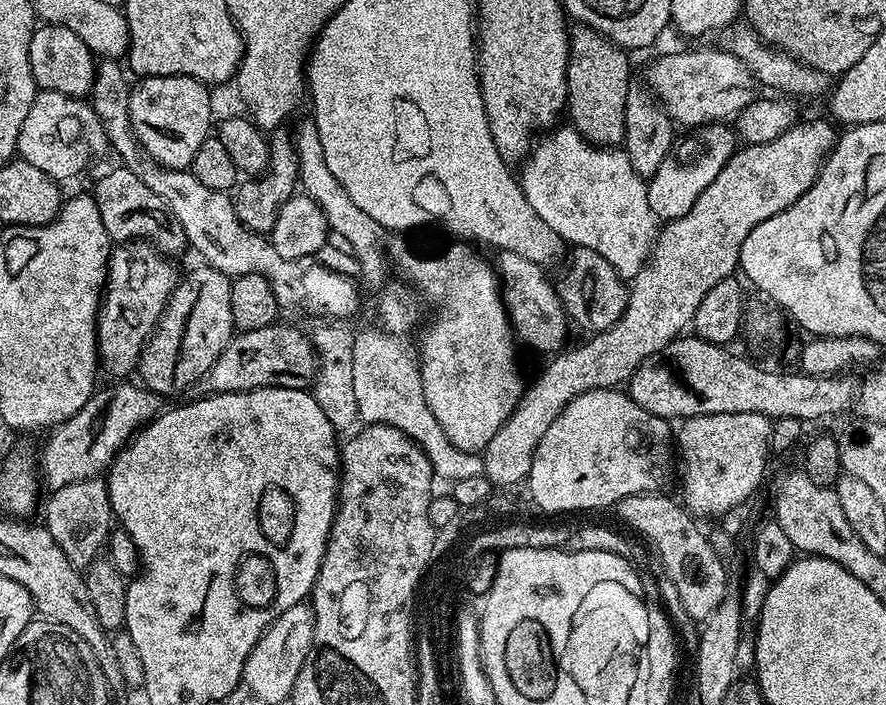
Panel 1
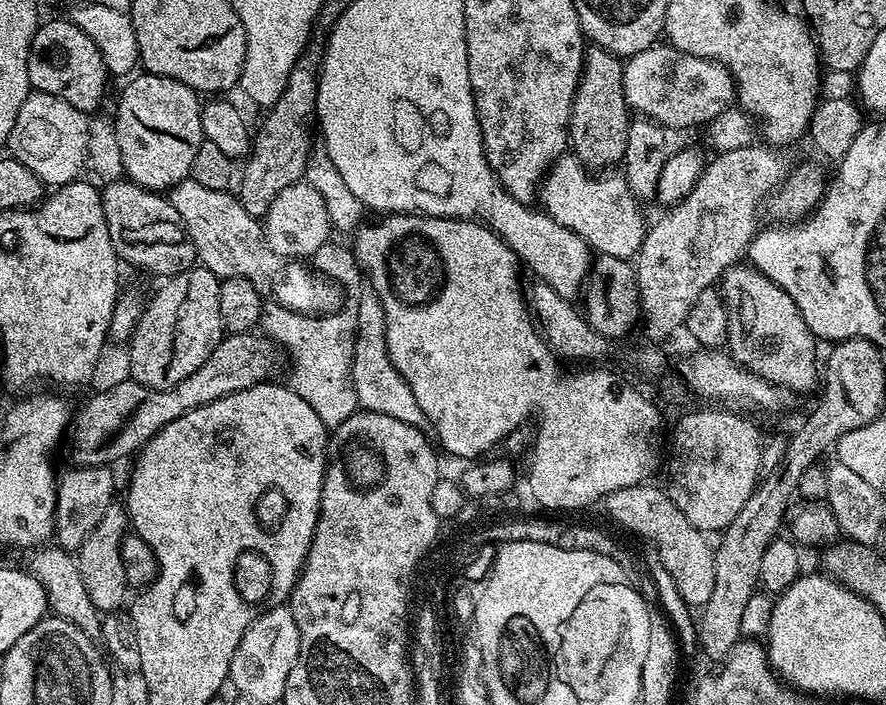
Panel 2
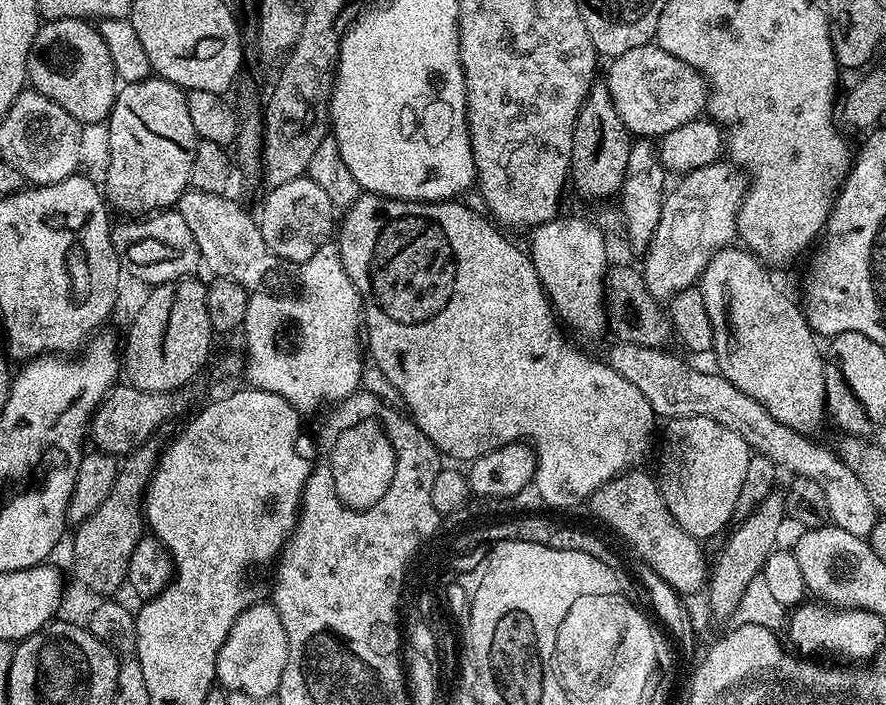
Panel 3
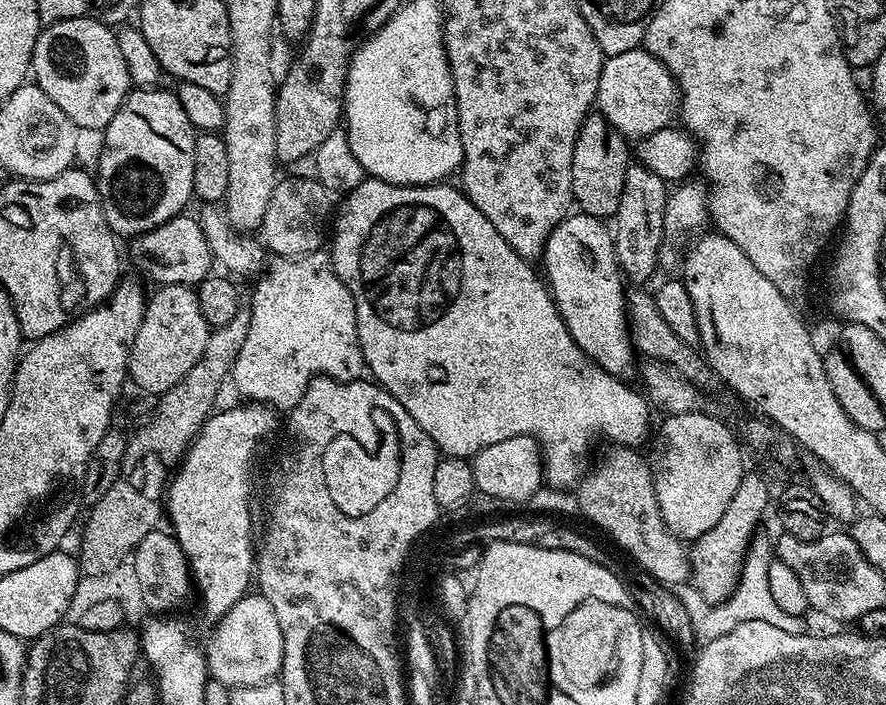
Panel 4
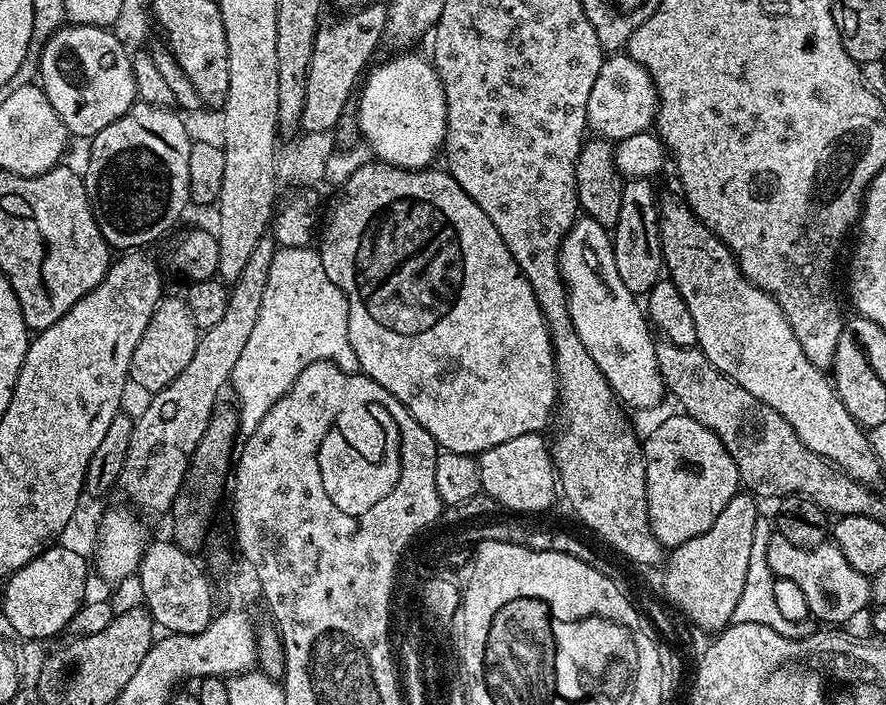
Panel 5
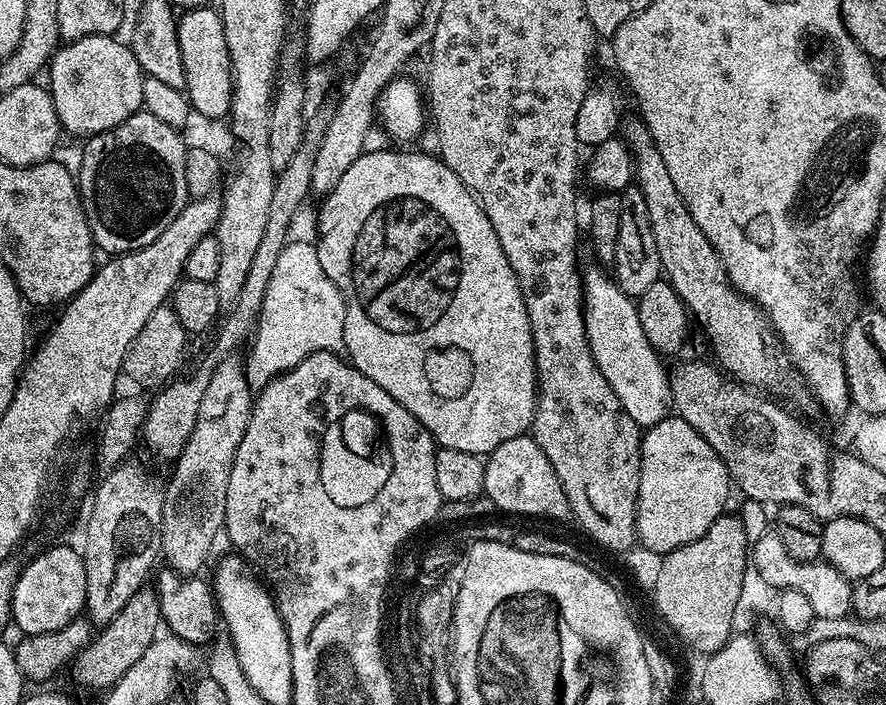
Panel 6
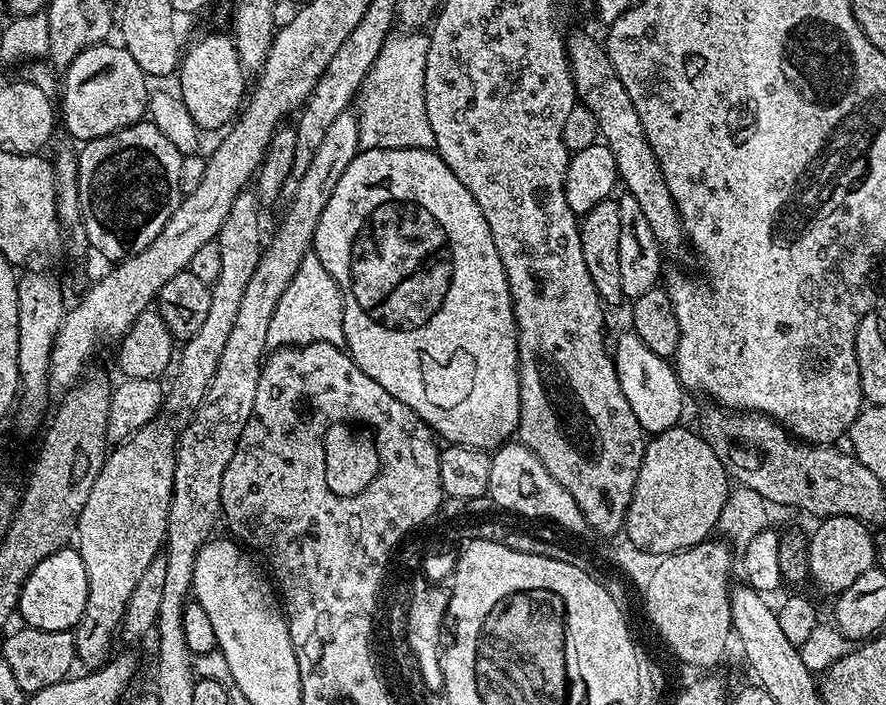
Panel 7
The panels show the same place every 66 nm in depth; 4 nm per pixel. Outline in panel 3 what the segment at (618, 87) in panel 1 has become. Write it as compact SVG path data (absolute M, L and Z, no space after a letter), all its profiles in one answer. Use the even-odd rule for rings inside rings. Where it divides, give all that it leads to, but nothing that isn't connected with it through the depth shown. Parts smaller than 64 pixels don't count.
M604 82L593 83L588 96L582 102L580 113L574 126L574 146L572 147L572 170L570 173L571 187L576 187L584 196L597 196L604 200L607 196L615 197L619 193L622 182L621 166L630 158L630 146L633 142L633 135L628 132L623 125L622 118L618 116L615 106L608 93L608 88Z

